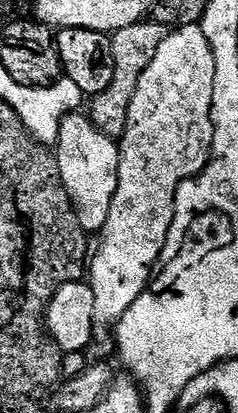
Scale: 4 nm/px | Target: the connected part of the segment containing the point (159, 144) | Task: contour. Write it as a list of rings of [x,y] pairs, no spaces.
[[[199,24],[182,25],[169,31],[158,46],[154,62],[146,66],[146,74],[138,78],[138,90],[134,90],[134,102],[130,102],[130,114],[126,118],[126,130],[119,137],[120,161],[114,202],[110,202],[110,214],[106,226],[98,233],[90,263],[86,268],[86,282],[94,290],[94,326],[90,352],[96,358],[108,358],[114,352],[113,329],[116,323],[148,291],[154,269],[159,265],[164,248],[169,244],[170,226],[174,222],[176,191],[183,180],[191,180],[204,169],[212,154],[212,98],[214,96],[214,52]]]

